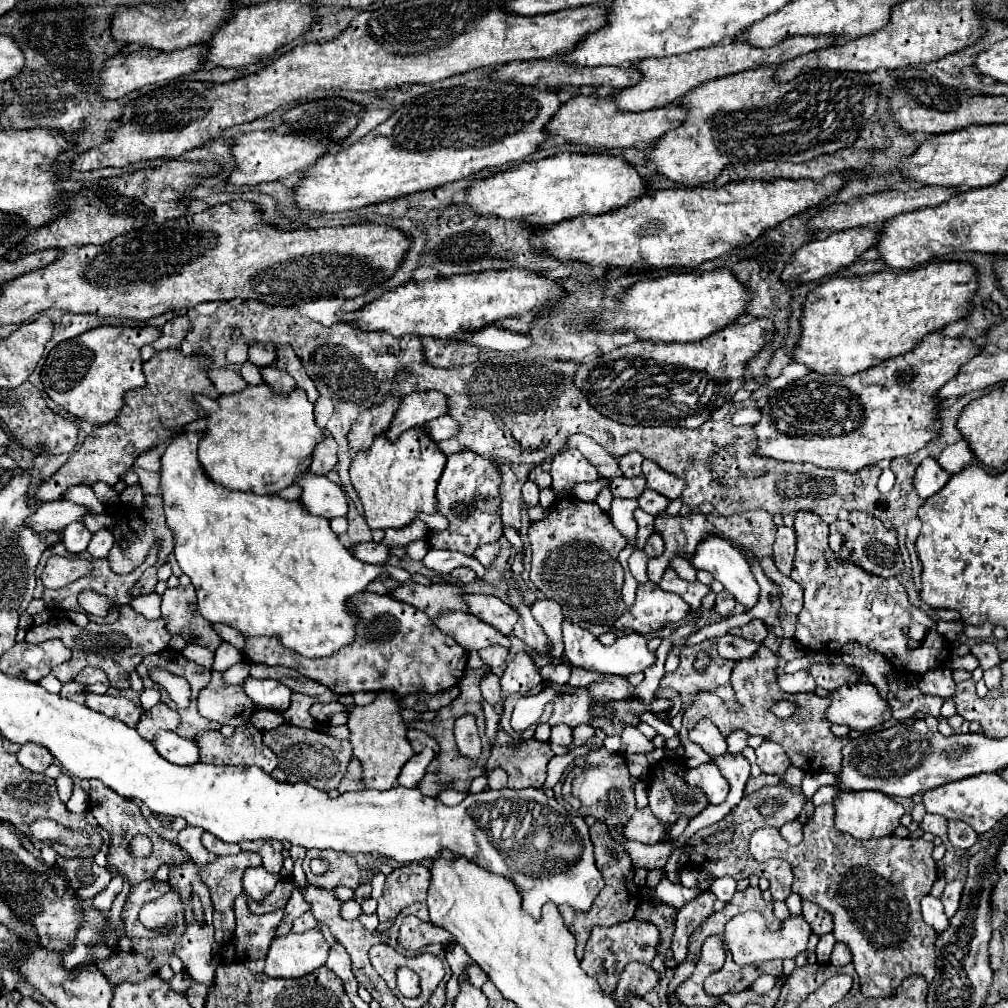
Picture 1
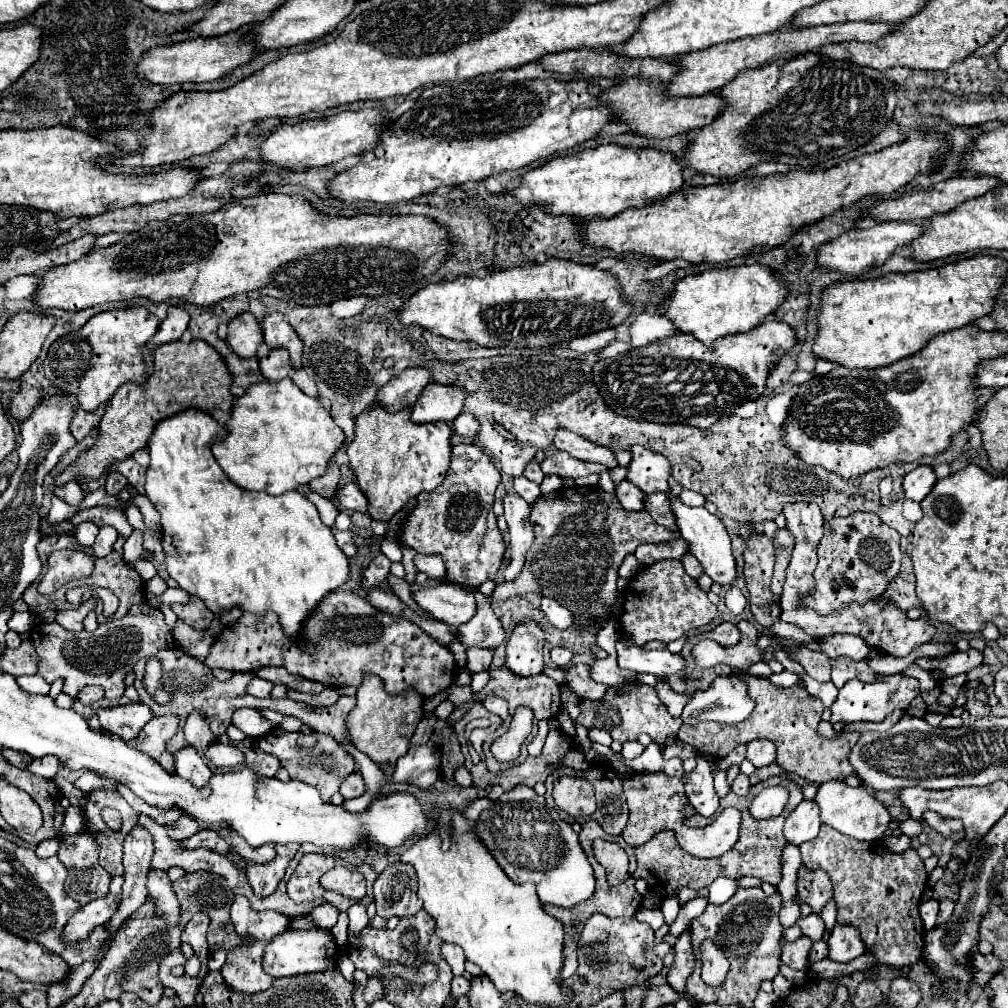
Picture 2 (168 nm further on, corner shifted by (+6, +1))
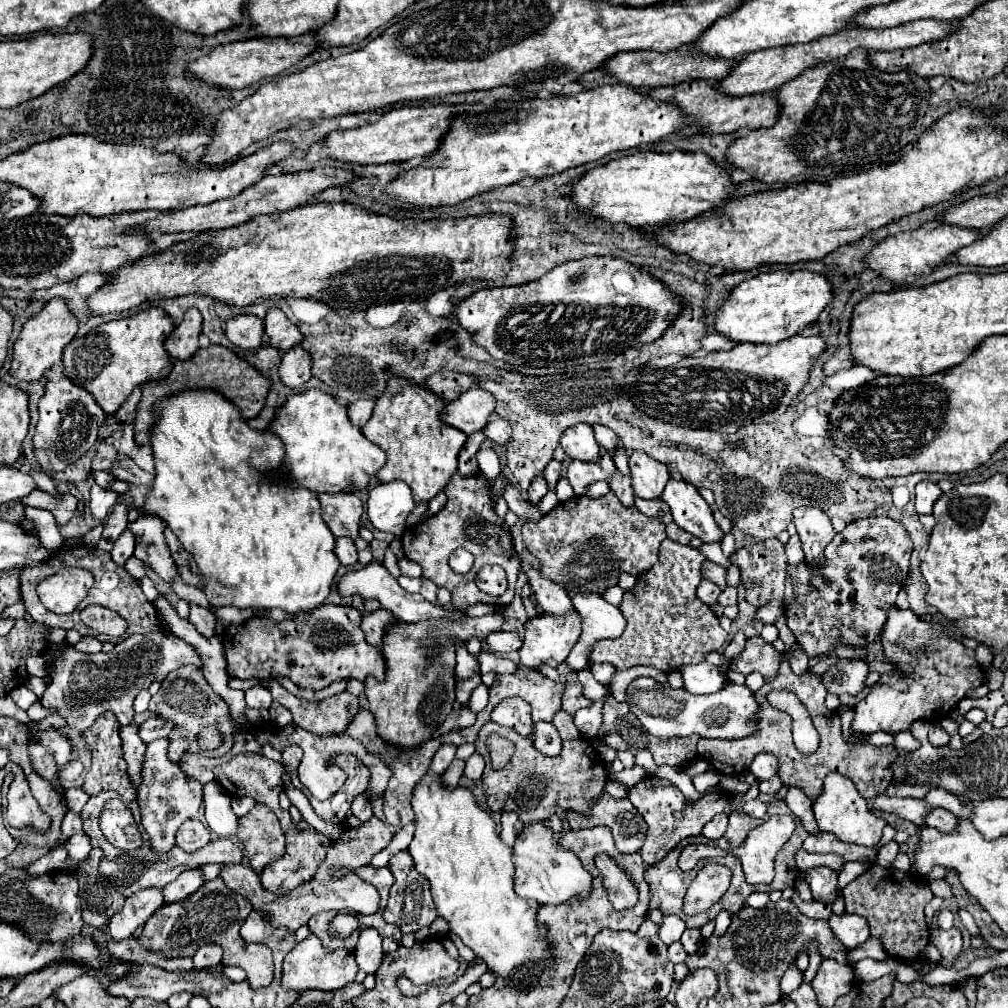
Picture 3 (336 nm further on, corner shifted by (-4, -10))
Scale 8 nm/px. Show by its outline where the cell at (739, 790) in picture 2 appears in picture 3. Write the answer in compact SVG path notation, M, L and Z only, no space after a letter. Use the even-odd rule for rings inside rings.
M758 797L746 801L742 809L744 809L744 813L748 813L750 817L758 817L758 819L762 819L762 817L766 815L766 803L762 803Z

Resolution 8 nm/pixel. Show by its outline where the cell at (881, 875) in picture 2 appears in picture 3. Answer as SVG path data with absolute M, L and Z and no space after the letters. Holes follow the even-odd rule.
M870 863L862 875L842 889L842 897L846 901L846 913L864 915L870 925L870 935L882 941L890 958L896 959L897 956L905 962L911 962L930 943L930 929L924 917L924 907L934 895L924 881L902 875L896 879L894 867L880 867L878 863Z

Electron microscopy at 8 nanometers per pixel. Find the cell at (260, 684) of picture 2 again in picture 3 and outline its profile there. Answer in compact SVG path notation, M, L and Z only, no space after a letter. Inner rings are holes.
M256 685L256 687L252 687L252 689L244 691L244 693L246 693L248 707L254 707L254 709L270 709L270 705L274 701L270 691L266 687L262 687L262 685Z

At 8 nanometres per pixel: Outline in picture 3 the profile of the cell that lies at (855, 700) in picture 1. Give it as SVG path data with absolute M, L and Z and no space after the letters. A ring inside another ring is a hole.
M890 607L888 621L882 633L884 655L892 663L912 663L912 671L906 677L896 675L892 683L880 683L870 691L856 707L852 729L856 733L898 733L908 729L910 723L918 719L940 721L956 707L960 699L964 699L966 691L984 683L984 671L974 659L974 651L964 647L960 641L944 635L944 625L928 623L916 617L912 611L900 611Z

